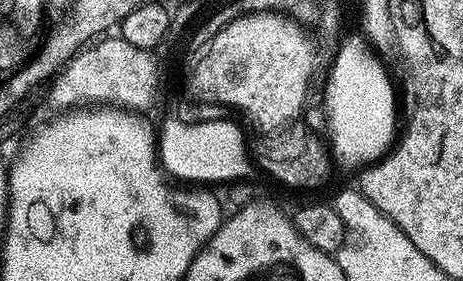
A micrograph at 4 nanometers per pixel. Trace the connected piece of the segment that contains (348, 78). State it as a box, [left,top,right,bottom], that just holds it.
[322,34,398,172]

